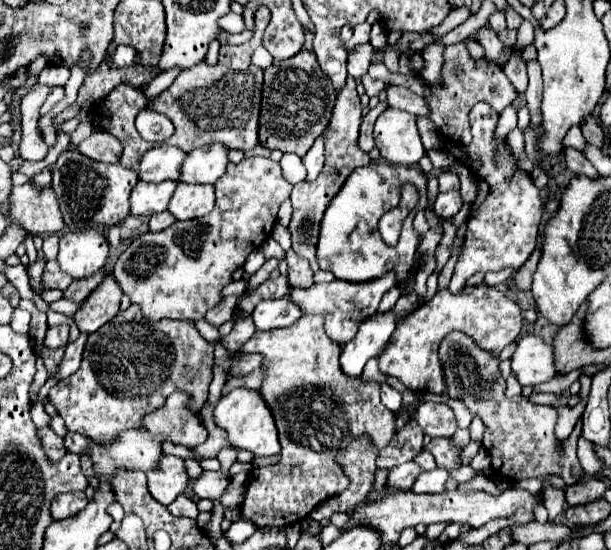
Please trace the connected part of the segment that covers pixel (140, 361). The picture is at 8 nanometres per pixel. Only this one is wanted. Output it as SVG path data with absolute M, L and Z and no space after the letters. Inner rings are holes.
M136 304L118 312L104 328L88 336L82 364L68 380L58 382L50 400L70 432L80 432L98 442L110 442L118 432L134 428L140 418L160 408L174 390L192 392L192 410L200 410L212 382L214 344L206 342L194 322L158 320L148 322L164 336L144 336L144 316Z

